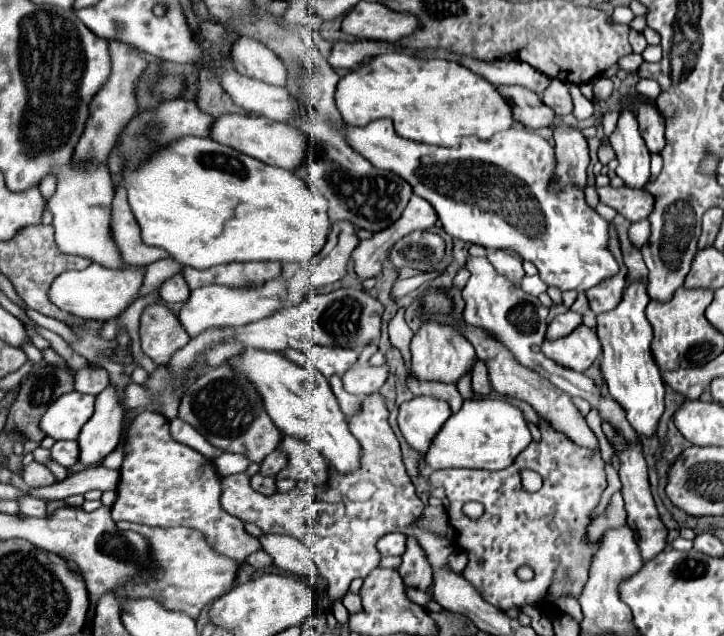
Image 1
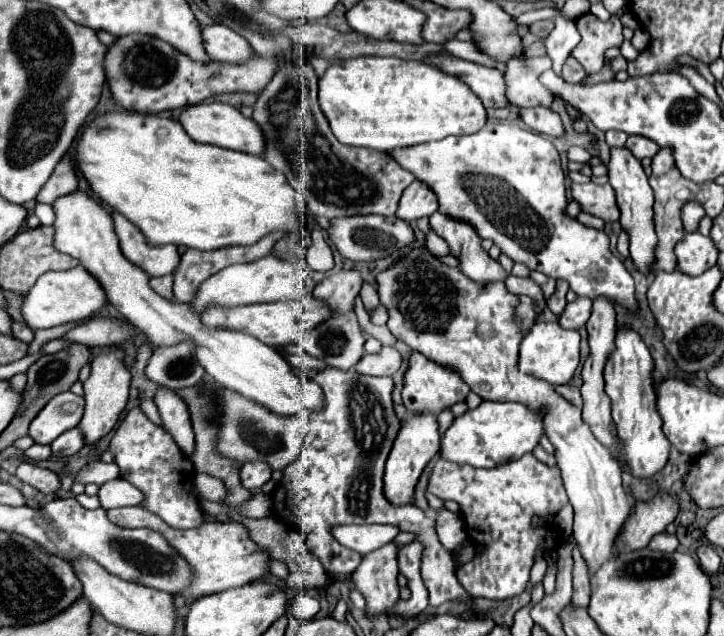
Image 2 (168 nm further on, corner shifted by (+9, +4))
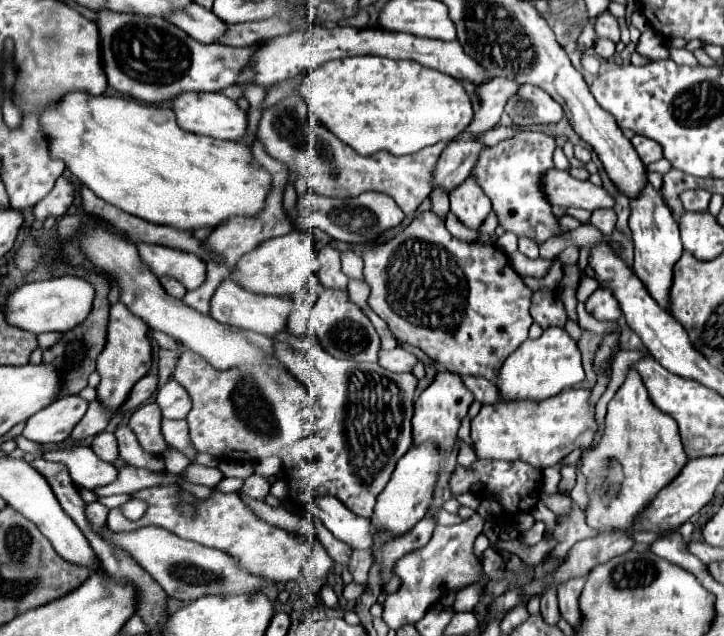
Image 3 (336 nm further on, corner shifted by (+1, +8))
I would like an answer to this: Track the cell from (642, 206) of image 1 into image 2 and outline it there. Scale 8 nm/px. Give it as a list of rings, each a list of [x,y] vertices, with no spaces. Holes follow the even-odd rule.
[[[584,183],[584,185],[570,185],[570,195],[572,199],[582,207],[584,213],[590,213],[594,217],[608,221],[618,221],[620,211],[616,205],[614,189],[606,185],[596,185],[596,183]]]

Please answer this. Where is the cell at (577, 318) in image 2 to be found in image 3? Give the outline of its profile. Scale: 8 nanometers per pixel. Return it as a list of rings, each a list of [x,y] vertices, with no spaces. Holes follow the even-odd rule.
[[[596,289],[586,301],[586,311],[598,321],[616,321],[622,313],[608,289]]]

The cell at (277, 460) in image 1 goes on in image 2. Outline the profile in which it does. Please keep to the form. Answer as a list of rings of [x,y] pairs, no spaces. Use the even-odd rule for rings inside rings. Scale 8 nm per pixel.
[[[252,461],[248,465],[244,465],[240,469],[240,483],[250,489],[250,491],[256,491],[260,489],[272,475],[272,469],[268,467],[268,463],[262,463],[262,461]]]

